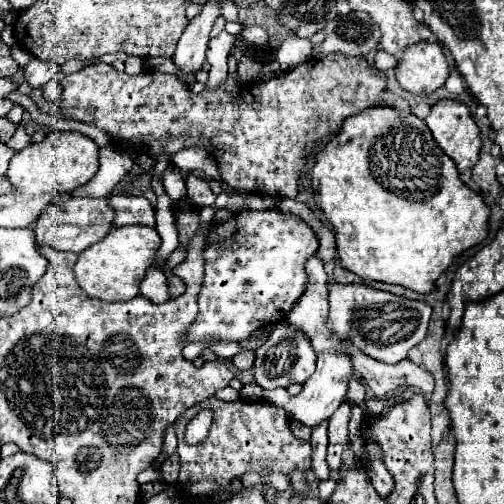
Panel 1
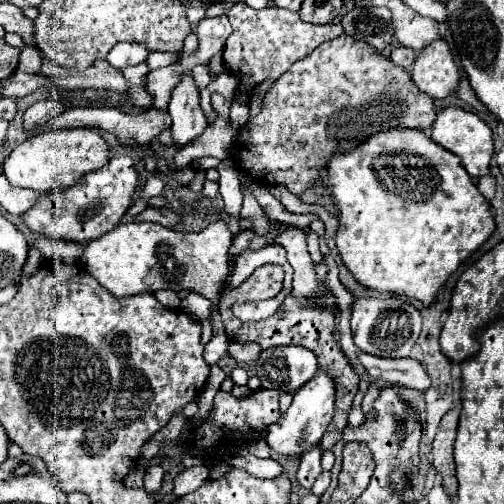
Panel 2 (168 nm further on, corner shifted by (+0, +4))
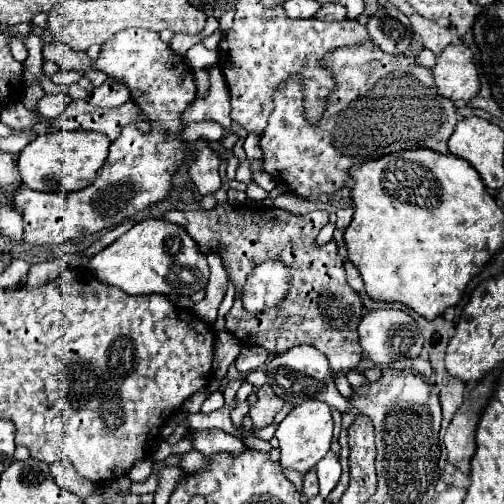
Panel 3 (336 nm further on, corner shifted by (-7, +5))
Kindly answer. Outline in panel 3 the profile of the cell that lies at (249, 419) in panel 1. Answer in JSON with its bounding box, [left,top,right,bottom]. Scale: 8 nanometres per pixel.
[251,385,283,425]

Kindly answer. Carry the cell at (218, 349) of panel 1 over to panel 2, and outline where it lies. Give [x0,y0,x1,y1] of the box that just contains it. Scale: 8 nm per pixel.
[182,294,210,320]

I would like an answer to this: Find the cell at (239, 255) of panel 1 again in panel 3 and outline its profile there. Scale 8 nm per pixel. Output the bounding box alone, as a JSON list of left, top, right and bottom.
[243,261,291,313]

